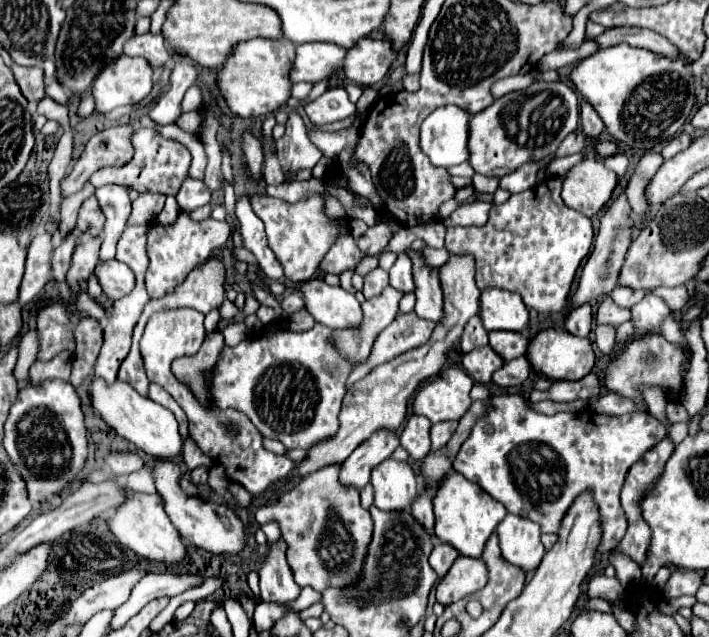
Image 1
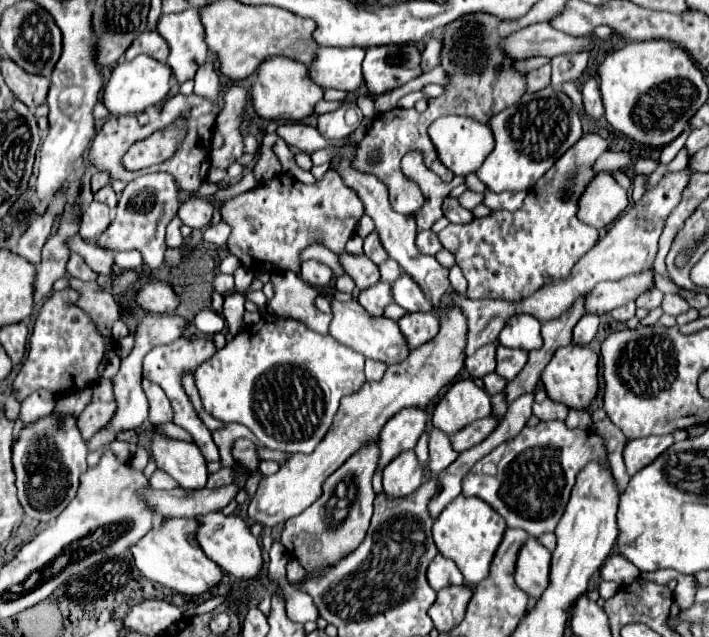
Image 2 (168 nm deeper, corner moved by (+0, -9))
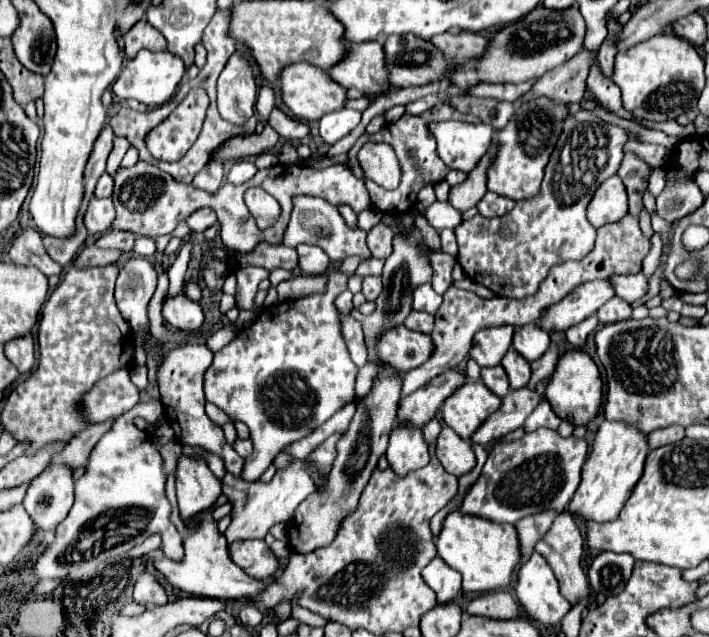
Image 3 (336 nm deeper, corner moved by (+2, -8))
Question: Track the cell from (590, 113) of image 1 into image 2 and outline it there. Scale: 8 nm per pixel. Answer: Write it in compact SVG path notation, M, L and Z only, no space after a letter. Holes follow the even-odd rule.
M592 76L584 86L582 86L582 102L584 102L584 110L590 116L592 122L598 122L600 116L604 116L604 106L602 106L602 98L598 94L596 88L596 76Z

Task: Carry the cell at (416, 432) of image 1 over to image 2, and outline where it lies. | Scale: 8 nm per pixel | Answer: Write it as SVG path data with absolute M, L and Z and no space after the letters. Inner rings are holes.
M432 430L428 434L428 452L430 452L430 458L428 458L428 468L432 474L438 474L440 470L444 470L450 462L456 460L456 452L450 448L450 442L448 442L448 436L440 430Z

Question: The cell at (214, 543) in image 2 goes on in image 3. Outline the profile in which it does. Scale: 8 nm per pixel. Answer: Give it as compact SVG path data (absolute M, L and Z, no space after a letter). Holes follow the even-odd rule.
M260 539L232 543L230 555L234 557L236 565L240 565L242 569L246 569L246 573L250 573L252 577L258 577L258 579L268 579L278 569L276 555Z

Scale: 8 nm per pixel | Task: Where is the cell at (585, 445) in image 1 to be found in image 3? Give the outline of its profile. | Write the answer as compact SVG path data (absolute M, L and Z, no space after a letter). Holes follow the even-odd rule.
M546 427L536 429L534 433L528 433L518 441L498 443L490 451L478 481L464 497L460 513L482 517L494 523L514 525L522 517L538 513L538 509L564 511L576 487L580 485L580 473L586 455L588 445L584 439L564 439L558 435L558 431Z

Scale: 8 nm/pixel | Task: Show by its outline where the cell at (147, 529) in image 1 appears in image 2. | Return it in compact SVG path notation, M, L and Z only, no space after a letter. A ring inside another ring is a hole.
M164 518L156 524L138 544L130 548L136 560L136 568L152 582L158 582L166 588L172 588L180 594L194 596L206 592L210 586L218 584L222 570L206 558L196 542L196 520L188 518Z

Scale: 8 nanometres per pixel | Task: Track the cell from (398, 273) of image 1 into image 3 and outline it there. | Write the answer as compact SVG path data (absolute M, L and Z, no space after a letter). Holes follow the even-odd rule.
M430 283L426 285L420 285L416 291L414 291L414 309L416 311L426 311L430 315L434 315L438 311L442 303L442 297L432 289Z

